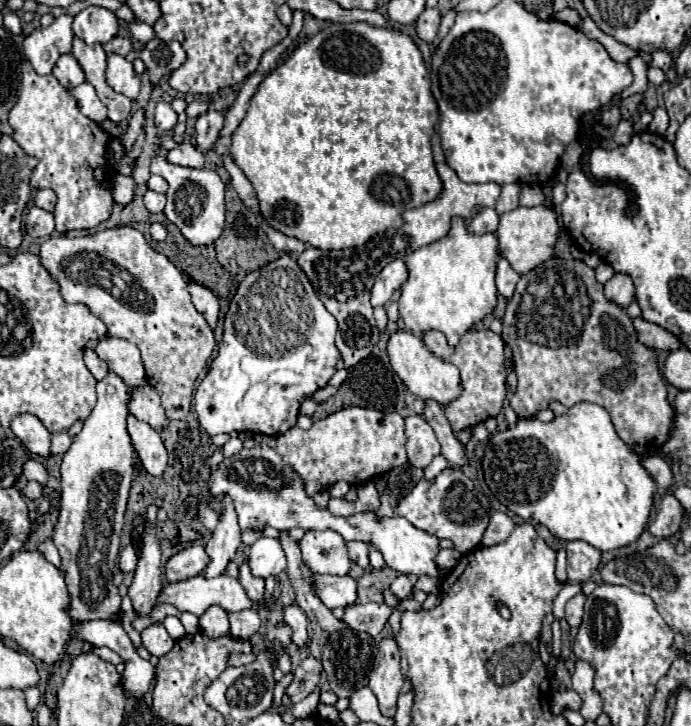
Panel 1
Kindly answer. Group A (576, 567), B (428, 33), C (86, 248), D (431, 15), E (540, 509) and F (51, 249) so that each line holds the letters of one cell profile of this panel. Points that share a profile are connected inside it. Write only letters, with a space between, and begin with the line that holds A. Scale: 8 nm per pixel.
A
B D
C F
E

